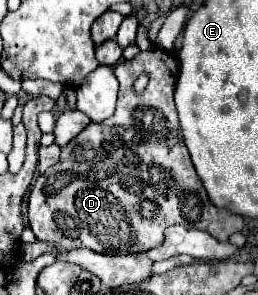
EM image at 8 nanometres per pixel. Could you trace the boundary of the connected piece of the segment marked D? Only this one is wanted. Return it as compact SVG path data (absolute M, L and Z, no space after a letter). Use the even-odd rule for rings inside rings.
M153 46L145 52L139 52L133 60L121 62L115 68L115 76L121 84L115 114L105 122L89 124L77 138L61 148L61 160L37 178L29 194L29 226L39 240L53 242L59 250L85 246L99 254L125 256L161 246L163 230L171 224L205 230L221 242L227 242L231 234L241 232L241 216L233 216L231 212L215 208L209 202L207 192L189 158L187 146L179 138L179 120L173 102L177 72L171 68L167 58L177 56L165 52L159 46ZM141 72L149 72L149 82L141 94L135 94L133 82Z

